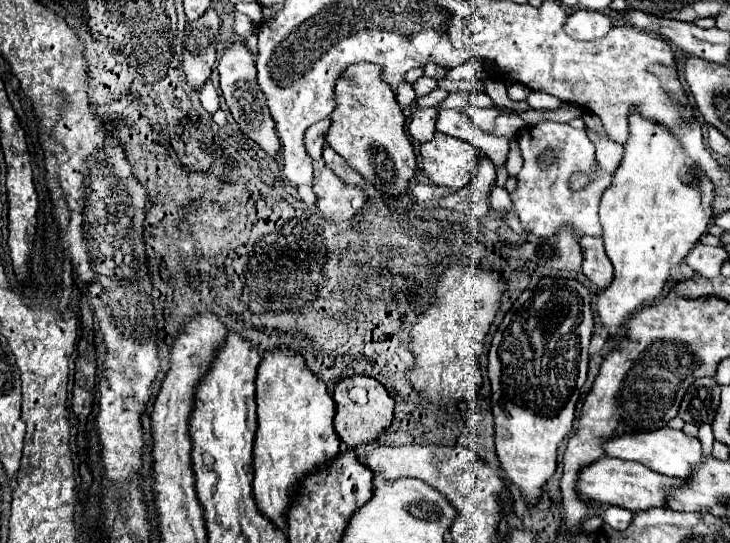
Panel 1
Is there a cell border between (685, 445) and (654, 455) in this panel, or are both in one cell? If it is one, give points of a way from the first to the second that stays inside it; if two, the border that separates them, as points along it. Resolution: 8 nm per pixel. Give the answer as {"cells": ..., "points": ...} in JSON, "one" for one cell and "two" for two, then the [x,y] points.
{"cells":"one","points":[[671,457]]}

